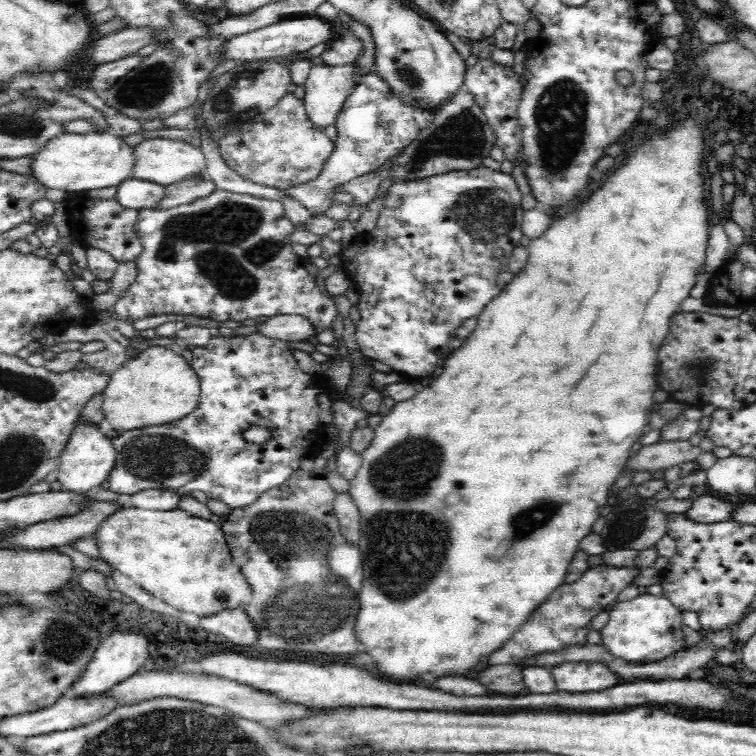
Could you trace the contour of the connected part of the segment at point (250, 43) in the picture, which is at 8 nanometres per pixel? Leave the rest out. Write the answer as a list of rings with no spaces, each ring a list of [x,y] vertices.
[[[315,14],[282,18],[274,24],[270,23],[268,26],[231,38],[227,44],[227,56],[245,64],[249,61],[261,61],[276,56],[306,52],[317,44],[327,43],[332,38],[332,34],[334,34],[332,23],[320,19]]]

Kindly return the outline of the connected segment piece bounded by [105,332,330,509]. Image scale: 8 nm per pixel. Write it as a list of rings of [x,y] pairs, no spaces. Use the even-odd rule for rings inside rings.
[[[256,332],[246,336],[212,336],[208,344],[202,347],[192,347],[191,365],[198,373],[202,389],[200,406],[196,408],[196,412],[192,412],[192,414],[186,416],[184,420],[178,420],[178,422],[173,422],[172,424],[163,424],[162,426],[158,425],[155,427],[121,432],[120,435],[111,438],[116,451],[115,465],[110,471],[110,476],[108,477],[105,487],[112,490],[112,492],[129,495],[148,489],[167,490],[174,491],[181,497],[189,495],[190,492],[194,492],[194,490],[202,490],[204,494],[207,494],[208,499],[214,499],[227,504],[230,508],[239,509],[250,506],[250,504],[255,503],[260,496],[266,494],[268,491],[286,484],[291,479],[291,476],[300,470],[302,460],[306,460],[306,458],[314,459],[316,456],[319,456],[321,448],[326,443],[330,442],[329,433],[326,431],[328,425],[320,422],[320,418],[318,417],[320,413],[318,396],[320,396],[320,394],[329,395],[330,382],[328,382],[328,379],[323,374],[308,375],[304,373],[298,366],[296,359],[294,359],[294,355],[292,355],[293,350],[290,349],[290,345],[288,344],[289,342],[280,338],[270,338],[265,334]],[[250,426],[262,426],[266,428],[266,430],[268,430],[268,440],[262,442],[262,444],[248,442],[248,440],[244,438],[244,432],[246,432]]]

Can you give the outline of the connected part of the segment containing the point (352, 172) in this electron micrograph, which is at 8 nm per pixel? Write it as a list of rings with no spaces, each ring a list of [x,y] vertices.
[[[373,72],[364,74],[346,99],[335,120],[338,139],[336,152],[330,156],[320,178],[292,187],[288,193],[300,200],[311,214],[320,214],[334,204],[330,200],[333,189],[354,178],[366,176],[382,167],[392,156],[416,141],[417,134],[428,128],[436,110],[416,110],[394,97],[390,87]]]

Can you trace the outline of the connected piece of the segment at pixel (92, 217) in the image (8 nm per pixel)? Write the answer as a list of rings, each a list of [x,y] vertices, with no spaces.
[[[81,195],[72,206],[72,214],[69,217],[69,228],[72,237],[78,237],[87,248],[98,247],[109,252],[118,262],[137,258],[143,249],[141,238],[137,231],[139,213],[135,209],[124,208],[118,203],[118,199],[89,198]]]

